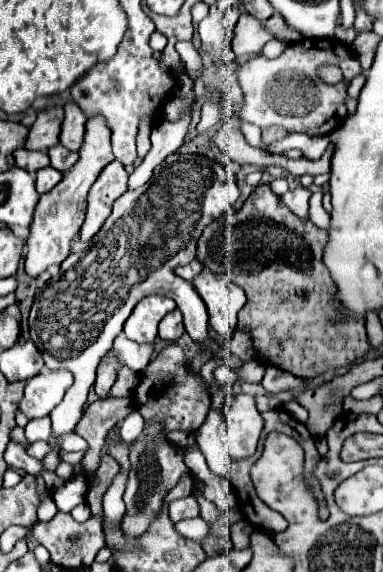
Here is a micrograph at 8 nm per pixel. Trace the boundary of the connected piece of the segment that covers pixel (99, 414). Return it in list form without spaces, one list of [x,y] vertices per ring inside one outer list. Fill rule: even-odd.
[[[123,397],[123,399],[99,399],[83,411],[83,417],[75,427],[75,433],[89,443],[89,449],[81,461],[83,465],[81,473],[97,469],[101,459],[101,449],[105,447],[105,437],[109,435],[111,427],[123,421],[123,417],[131,409],[133,409],[131,399]]]

